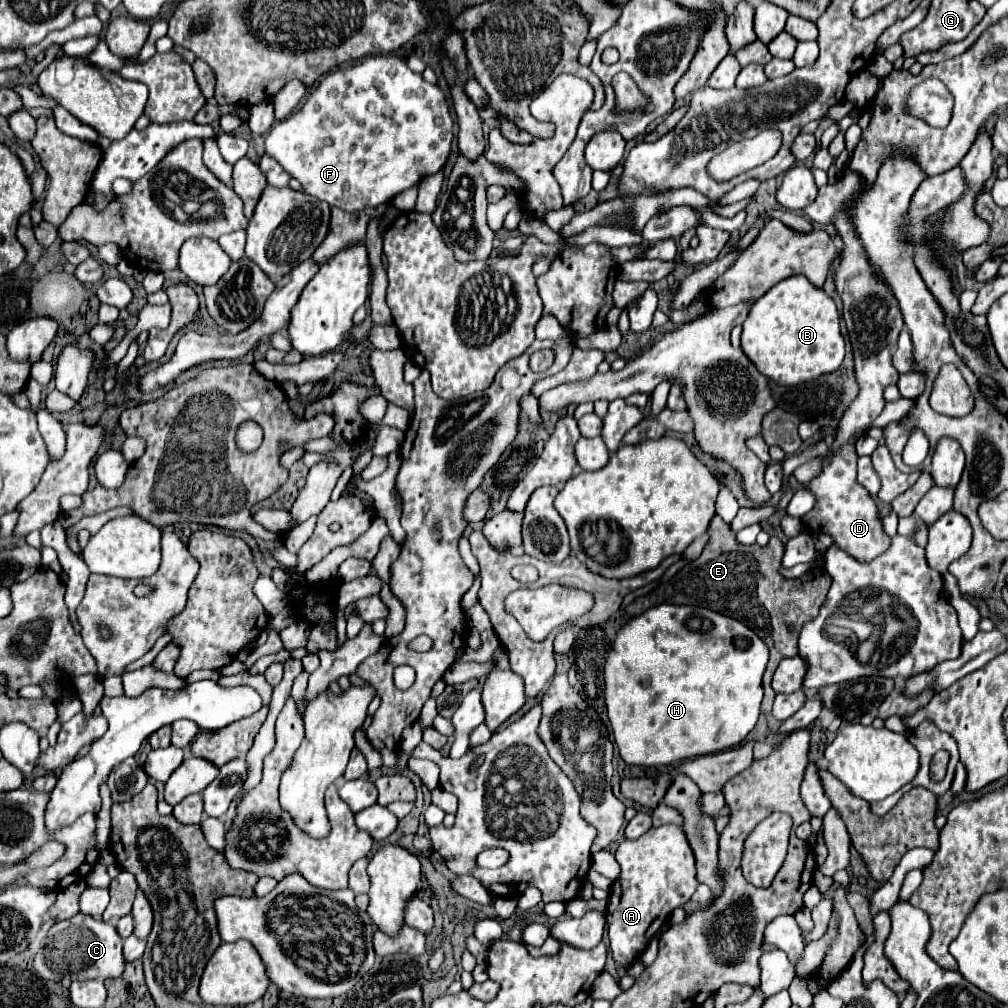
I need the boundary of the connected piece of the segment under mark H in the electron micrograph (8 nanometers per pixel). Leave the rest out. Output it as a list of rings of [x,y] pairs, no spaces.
[[[662,603],[656,605],[648,611],[644,611],[642,615],[630,619],[624,627],[620,627],[620,631],[616,633],[616,639],[612,643],[612,651],[606,657],[604,663],[604,699],[606,699],[606,711],[608,711],[608,719],[612,723],[614,729],[614,739],[618,745],[618,751],[622,755],[622,759],[628,765],[644,765],[644,767],[652,767],[652,765],[670,765],[670,763],[680,763],[686,759],[694,759],[700,755],[708,755],[708,753],[718,753],[724,749],[730,749],[738,743],[742,743],[746,739],[746,735],[754,729],[758,715],[760,715],[760,703],[762,703],[762,675],[768,663],[768,647],[764,645],[764,641],[752,631],[748,629],[744,623],[720,615],[716,611],[704,609],[704,607],[692,607],[692,605],[670,605],[670,603]]]

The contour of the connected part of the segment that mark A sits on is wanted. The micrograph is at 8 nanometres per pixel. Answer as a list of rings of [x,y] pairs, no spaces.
[[[678,825],[652,827],[636,841],[624,839],[616,849],[616,861],[622,873],[610,887],[606,907],[610,951],[616,963],[632,963],[642,955],[648,941],[660,931],[670,913],[684,907],[694,895],[698,887],[696,865],[686,835]]]

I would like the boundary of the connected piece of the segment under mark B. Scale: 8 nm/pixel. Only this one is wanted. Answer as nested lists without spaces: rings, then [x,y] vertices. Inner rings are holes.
[[[792,275],[760,297],[752,305],[742,331],[744,353],[760,373],[780,385],[800,385],[824,375],[830,357],[830,371],[836,371],[842,365],[840,355],[846,353],[842,343],[844,339],[840,335],[840,315],[836,303],[804,275]]]

